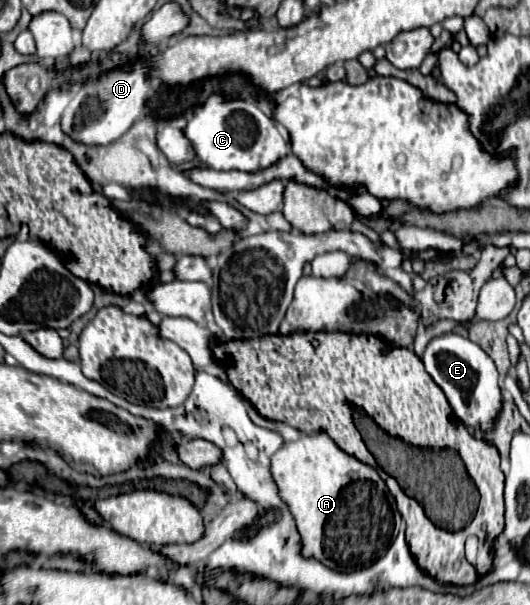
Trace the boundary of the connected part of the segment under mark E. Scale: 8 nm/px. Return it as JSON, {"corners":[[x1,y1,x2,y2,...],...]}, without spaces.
{"corners":[[447,332,433,338,423,354,423,364,427,374,445,392,449,406,457,420,461,420,469,432,481,436,485,430,493,428,493,420,501,410,501,390,497,384,497,370,493,360,469,338]]}

